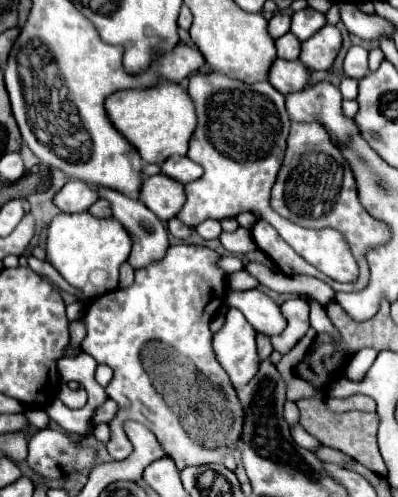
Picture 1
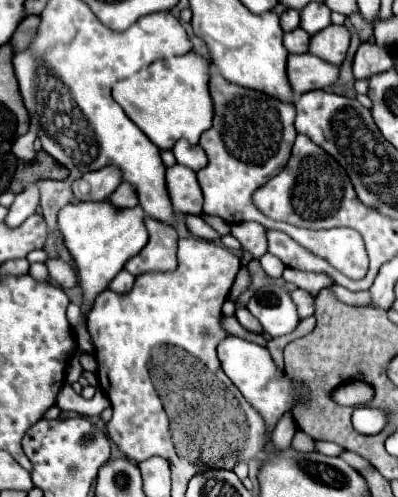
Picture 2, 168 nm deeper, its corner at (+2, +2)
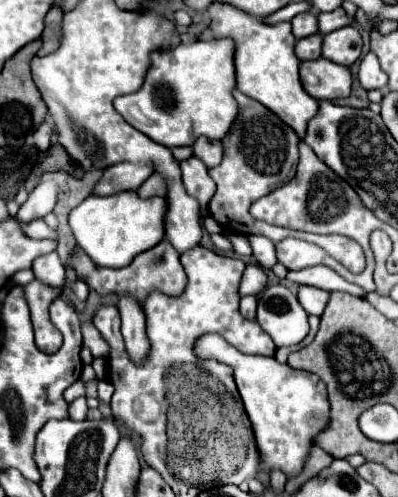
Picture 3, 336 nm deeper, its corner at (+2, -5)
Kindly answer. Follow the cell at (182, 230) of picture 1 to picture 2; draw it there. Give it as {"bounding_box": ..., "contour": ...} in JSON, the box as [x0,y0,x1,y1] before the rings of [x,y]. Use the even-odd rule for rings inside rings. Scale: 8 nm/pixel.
{"bounding_box":[184,216,220,240],"contour":[[[186,216],[184,222],[186,222],[188,232],[194,234],[194,236],[198,236],[198,238],[206,238],[206,240],[216,240],[216,238],[220,238],[200,216]]]}

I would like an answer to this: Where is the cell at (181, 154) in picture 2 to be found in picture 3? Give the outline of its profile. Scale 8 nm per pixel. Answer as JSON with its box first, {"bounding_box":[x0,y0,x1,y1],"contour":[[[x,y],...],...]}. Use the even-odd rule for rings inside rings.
{"bounding_box":[194,137,222,167],"contour":[[[198,137],[194,143],[194,155],[198,155],[206,167],[216,167],[222,161],[222,141],[214,141],[208,137]]]}

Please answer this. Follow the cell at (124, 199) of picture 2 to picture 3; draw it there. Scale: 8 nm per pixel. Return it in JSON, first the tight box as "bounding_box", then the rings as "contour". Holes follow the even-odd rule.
{"bounding_box":[138,173,168,197],"contour":[[[154,173],[150,179],[146,179],[146,183],[142,183],[142,187],[138,187],[140,197],[154,197],[154,195],[166,195],[168,187],[166,187],[166,179],[158,173]]]}

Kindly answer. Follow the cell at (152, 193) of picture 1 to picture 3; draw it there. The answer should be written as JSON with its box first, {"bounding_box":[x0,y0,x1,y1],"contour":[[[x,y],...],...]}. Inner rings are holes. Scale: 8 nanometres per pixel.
{"bounding_box":[180,157,216,207],"contour":[[[190,157],[180,163],[182,181],[186,191],[200,201],[200,207],[206,207],[216,191],[214,179],[208,175],[208,167],[198,157]]]}

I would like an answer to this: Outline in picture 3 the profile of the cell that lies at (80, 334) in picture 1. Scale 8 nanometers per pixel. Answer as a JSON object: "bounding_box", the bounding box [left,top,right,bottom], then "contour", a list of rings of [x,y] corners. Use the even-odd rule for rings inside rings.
{"bounding_box":[70,189,168,267],"contour":[[[136,189],[120,191],[108,197],[90,195],[70,213],[70,227],[76,243],[90,255],[100,267],[124,267],[138,253],[154,247],[164,239],[164,217],[168,201],[166,197],[142,199]]]}

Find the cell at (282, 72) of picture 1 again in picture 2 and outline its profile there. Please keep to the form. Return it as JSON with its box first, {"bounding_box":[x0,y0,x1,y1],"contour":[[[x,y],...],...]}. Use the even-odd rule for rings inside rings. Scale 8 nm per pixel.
{"bounding_box":[286,54,338,94],"contour":[[[290,54],[286,76],[294,94],[304,94],[310,90],[318,90],[330,86],[338,78],[338,66],[328,64],[312,54]]]}

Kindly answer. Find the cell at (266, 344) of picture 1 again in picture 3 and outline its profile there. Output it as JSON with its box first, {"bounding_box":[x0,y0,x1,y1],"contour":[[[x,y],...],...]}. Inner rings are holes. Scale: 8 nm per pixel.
{"bounding_box":[240,295,256,319],"contour":[[[246,295],[240,301],[240,313],[246,319],[256,319],[256,297],[254,295]]]}

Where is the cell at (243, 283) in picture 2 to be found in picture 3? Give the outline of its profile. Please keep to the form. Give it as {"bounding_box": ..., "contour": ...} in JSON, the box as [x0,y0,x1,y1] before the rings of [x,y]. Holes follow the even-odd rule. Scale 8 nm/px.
{"bounding_box":[240,265,266,295],"contour":[[[248,265],[240,283],[240,295],[258,295],[266,285],[266,273],[260,265]]]}

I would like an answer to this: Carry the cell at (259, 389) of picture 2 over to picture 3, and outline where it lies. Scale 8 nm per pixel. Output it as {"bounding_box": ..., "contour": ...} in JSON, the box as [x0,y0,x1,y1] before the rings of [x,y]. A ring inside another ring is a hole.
{"bounding_box":[194,333,330,479],"contour":[[[216,333],[198,337],[194,343],[194,355],[198,359],[216,359],[234,367],[234,379],[254,429],[260,453],[260,471],[270,473],[272,469],[280,469],[288,479],[296,477],[310,455],[314,437],[330,423],[330,403],[322,379],[310,371],[298,371],[290,365],[282,365],[274,357],[244,355]]]}

